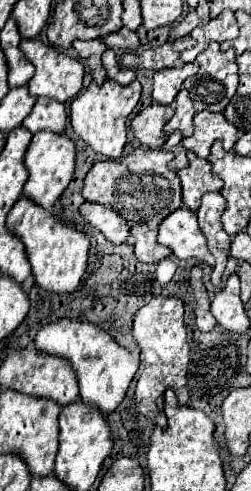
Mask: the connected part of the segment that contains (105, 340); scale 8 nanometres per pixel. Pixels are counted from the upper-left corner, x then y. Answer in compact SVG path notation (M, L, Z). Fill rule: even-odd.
M61 318L55 322L45 324L35 338L37 350L49 352L53 356L63 356L71 362L79 388L81 388L81 400L87 404L93 404L101 408L101 412L111 414L125 398L127 388L139 368L139 358L133 356L129 350L119 346L103 328L81 320L81 318Z

